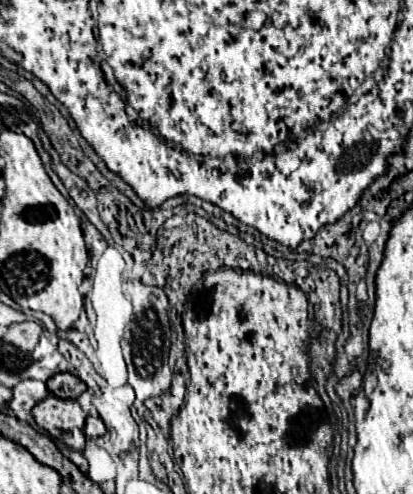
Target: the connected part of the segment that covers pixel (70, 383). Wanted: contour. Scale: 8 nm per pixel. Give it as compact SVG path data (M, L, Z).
M57 373L47 381L49 391L59 399L77 399L87 387L73 373Z

